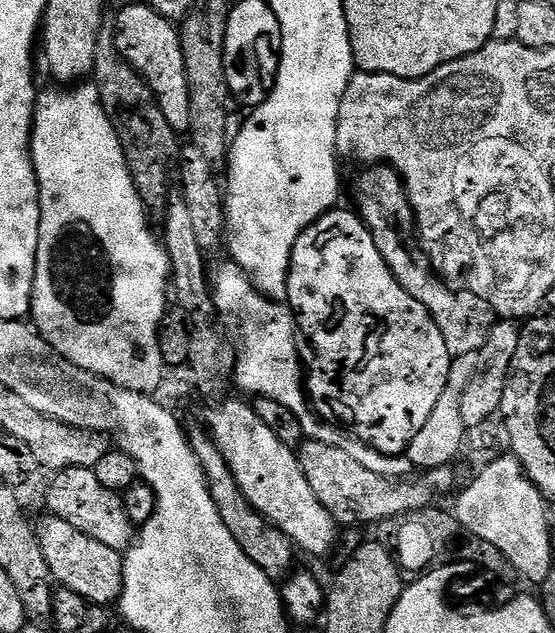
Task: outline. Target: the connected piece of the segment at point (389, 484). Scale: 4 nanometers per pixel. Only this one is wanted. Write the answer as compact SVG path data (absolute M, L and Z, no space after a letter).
M313 439L300 444L298 448L300 456L300 464L306 473L306 477L310 481L310 487L314 489L314 495L322 501L322 505L326 505L329 513L336 518L337 524L352 523L348 525L360 525L356 523L373 523L379 525L385 519L397 519L399 515L408 515L412 511L422 511L433 506L432 503L436 499L436 495L444 495L452 487L452 470L451 466L433 467L421 477L417 483L412 483L408 479L387 479L386 477L378 477L378 473L370 473L370 469L366 469L363 465L358 465L358 461L354 461L354 457L350 457L350 453L346 453L342 449L338 449L334 445L326 445L319 443Z

